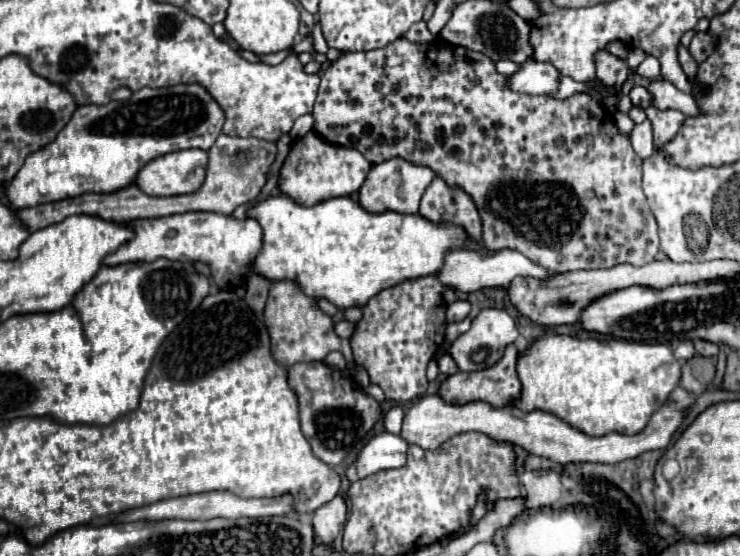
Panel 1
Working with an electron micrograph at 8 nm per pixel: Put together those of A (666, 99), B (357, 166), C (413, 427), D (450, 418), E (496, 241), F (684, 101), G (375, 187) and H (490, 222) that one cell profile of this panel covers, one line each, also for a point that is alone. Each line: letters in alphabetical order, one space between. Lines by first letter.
A F
B
C D
E H
G

